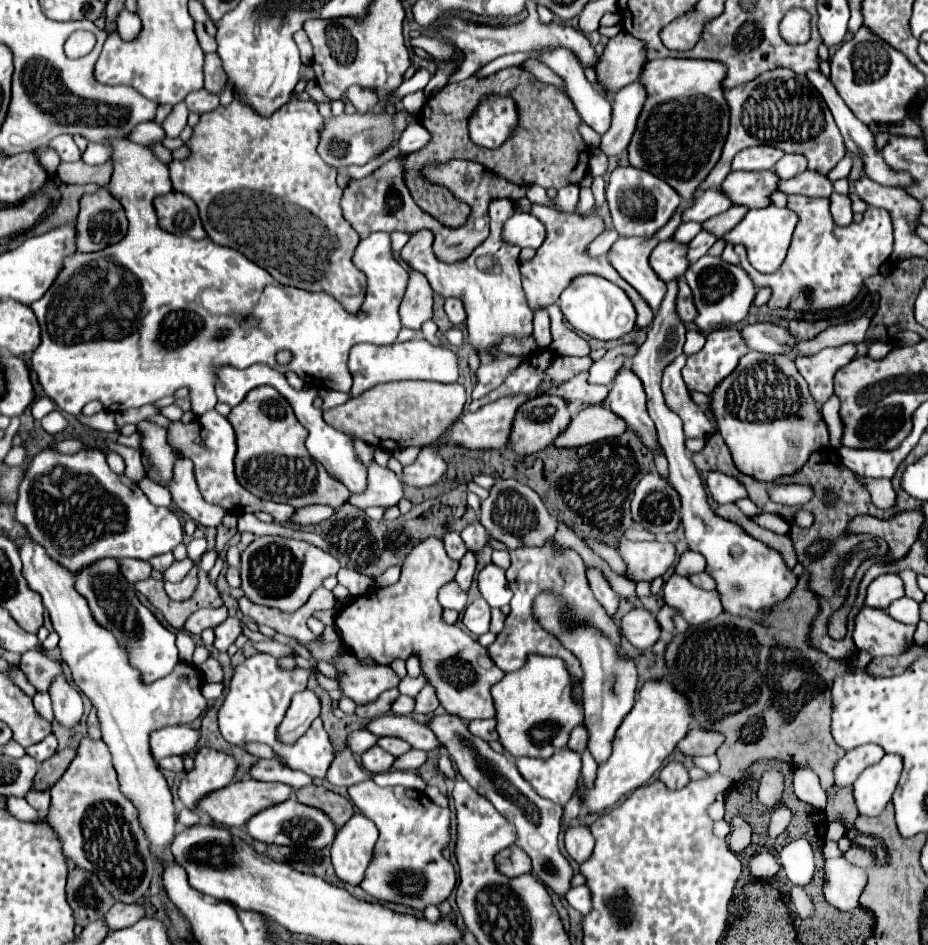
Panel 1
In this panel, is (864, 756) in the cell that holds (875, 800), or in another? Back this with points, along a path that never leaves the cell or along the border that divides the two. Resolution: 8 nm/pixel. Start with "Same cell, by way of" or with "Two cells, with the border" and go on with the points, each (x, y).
Two cells, with the border (852, 787), (855, 780), (858, 780), (859, 774), (865, 768), (878, 764), (879, 760), (886, 753)

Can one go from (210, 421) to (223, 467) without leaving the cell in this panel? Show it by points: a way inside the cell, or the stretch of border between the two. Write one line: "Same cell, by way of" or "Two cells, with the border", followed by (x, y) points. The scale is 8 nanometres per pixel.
Same cell, by way of (213, 428), (226, 441)

